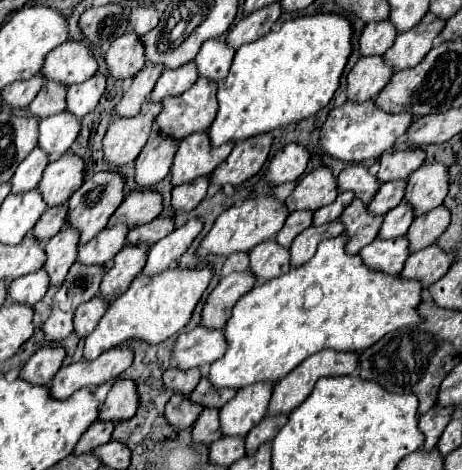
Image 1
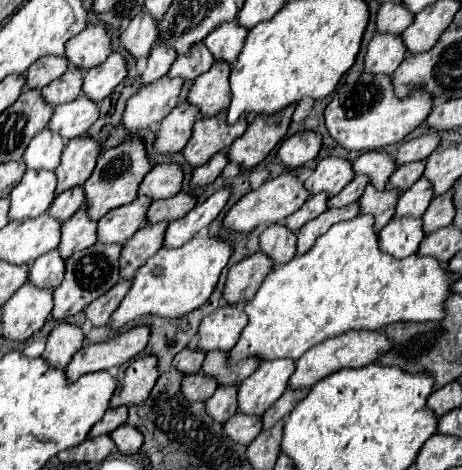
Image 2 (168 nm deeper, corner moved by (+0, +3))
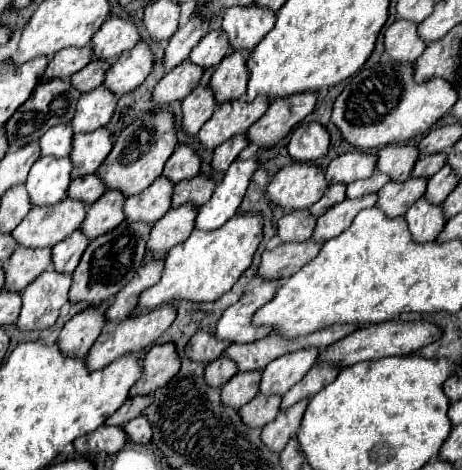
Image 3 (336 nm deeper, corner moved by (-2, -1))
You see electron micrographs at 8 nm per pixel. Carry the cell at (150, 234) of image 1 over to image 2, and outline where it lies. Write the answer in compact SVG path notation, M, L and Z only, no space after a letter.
M178 192L170 196L168 200L154 200L148 210L148 222L160 222L160 220L178 220L184 214L188 214L196 206L196 196L188 192Z

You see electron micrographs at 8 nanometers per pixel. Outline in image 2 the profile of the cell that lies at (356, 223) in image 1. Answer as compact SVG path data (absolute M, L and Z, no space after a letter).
M368 184L364 196L360 198L360 208L362 214L372 214L376 218L374 228L376 232L380 232L384 228L384 224L388 224L396 212L396 202L402 196L402 192L398 192L396 188L386 188L386 190L376 190L372 184Z

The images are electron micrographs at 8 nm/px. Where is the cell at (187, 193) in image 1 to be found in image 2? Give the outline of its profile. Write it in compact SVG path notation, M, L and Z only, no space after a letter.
M218 152L216 156L212 156L212 160L208 160L208 164L198 166L198 168L194 170L192 180L190 180L192 188L206 186L206 184L214 182L214 180L222 174L222 170L224 170L226 164L228 164L228 156L226 156L226 152Z

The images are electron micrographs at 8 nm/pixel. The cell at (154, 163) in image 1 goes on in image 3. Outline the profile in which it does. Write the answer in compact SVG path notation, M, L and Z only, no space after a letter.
M198 86L182 100L182 120L180 120L180 130L188 136L198 134L202 124L212 116L216 108L214 96L206 86Z

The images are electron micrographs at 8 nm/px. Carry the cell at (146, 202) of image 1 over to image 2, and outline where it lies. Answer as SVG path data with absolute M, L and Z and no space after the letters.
M162 162L162 164L156 164L148 172L148 176L144 178L144 182L140 184L140 192L138 194L140 196L148 194L154 200L168 198L168 196L180 192L182 180L184 180L184 172L182 172L182 166L180 164Z

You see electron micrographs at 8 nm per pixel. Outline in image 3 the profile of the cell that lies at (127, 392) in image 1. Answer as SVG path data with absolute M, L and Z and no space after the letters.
M156 344L150 348L150 352L144 356L144 370L140 380L130 388L128 398L134 396L148 396L154 390L166 386L174 374L180 370L180 360L176 354L174 344Z

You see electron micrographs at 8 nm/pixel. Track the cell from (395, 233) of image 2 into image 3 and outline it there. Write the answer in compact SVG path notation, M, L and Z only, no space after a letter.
M420 198L418 202L410 206L410 210L404 214L404 220L412 234L412 240L422 242L422 244L436 240L442 226L446 224L442 206L434 206L424 198Z

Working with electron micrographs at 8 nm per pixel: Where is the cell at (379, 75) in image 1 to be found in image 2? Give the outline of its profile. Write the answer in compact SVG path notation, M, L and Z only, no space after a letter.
M376 32L368 44L364 72L372 74L394 74L394 70L406 58L406 46L402 36L394 36L390 32Z

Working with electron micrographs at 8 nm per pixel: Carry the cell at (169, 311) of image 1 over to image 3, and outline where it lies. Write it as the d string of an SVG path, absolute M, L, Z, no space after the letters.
M236 214L218 230L194 230L186 242L174 246L164 256L164 272L160 282L146 288L138 296L136 310L154 310L174 300L186 302L216 302L226 294L240 274L250 266L252 256L262 240L262 218L254 214Z

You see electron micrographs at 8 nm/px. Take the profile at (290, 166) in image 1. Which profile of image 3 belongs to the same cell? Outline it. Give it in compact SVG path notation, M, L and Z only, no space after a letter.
M300 124L288 142L288 154L296 162L314 162L318 158L324 158L330 146L330 134L328 130L318 124Z

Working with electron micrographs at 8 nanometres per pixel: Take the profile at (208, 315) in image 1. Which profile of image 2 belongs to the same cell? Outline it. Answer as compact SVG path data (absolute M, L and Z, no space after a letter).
M260 250L238 262L228 272L224 300L228 304L246 304L258 292L260 284L264 282L272 268L274 268L272 258L268 258Z

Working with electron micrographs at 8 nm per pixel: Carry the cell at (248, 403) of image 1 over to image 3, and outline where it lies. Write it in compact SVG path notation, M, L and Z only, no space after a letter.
M306 348L272 360L262 370L260 394L284 396L284 392L288 392L296 382L300 382L304 374L314 366L316 356L318 356L318 348Z

